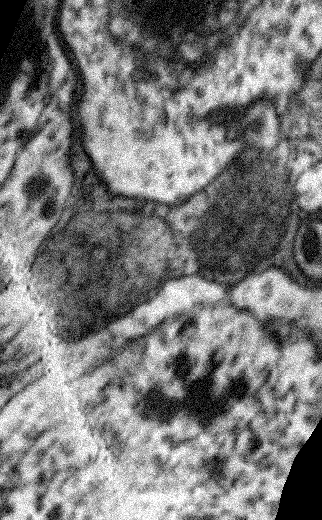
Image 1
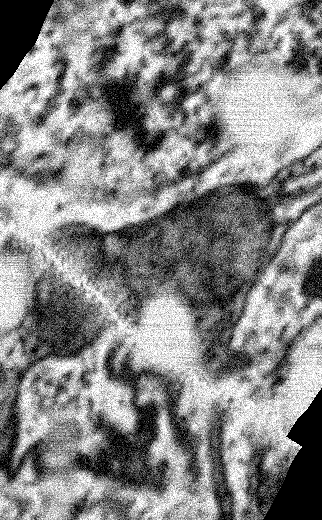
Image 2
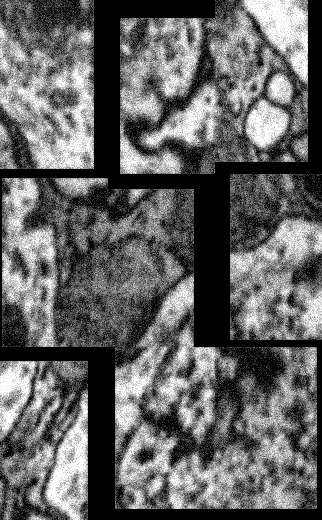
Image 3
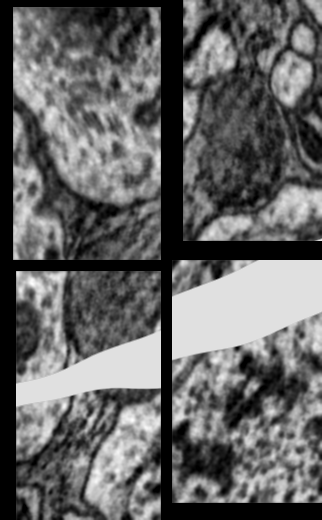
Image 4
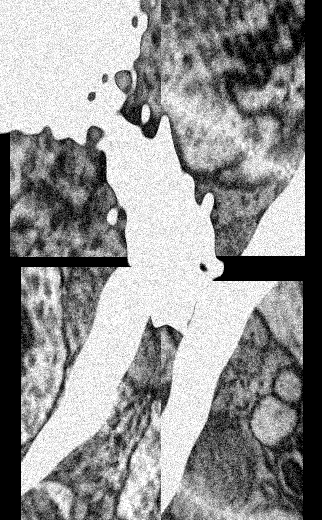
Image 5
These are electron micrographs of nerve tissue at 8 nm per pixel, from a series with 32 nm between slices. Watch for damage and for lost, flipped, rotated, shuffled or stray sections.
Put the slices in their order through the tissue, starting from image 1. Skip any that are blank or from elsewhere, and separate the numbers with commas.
1, 4, 3, 5, 2

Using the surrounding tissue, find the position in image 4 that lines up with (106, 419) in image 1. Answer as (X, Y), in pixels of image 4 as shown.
(202, 436)

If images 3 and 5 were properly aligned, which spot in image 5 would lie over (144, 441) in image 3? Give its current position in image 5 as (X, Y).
(25, 212)

